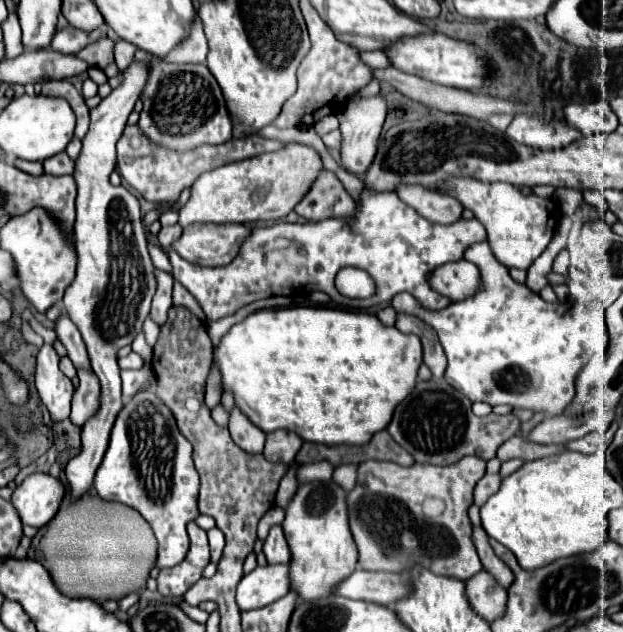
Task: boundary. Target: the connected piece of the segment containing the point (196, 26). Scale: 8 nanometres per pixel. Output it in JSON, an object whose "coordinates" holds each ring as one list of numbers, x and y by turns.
{"coordinates":[[195,16,195,20,191,22,191,32,187,34,187,40,183,40,183,44,175,48,175,52,169,52,161,60,175,62,175,64,183,64,183,62,197,64,197,62,205,62,205,56,207,56,207,40,203,34,203,24]]}

